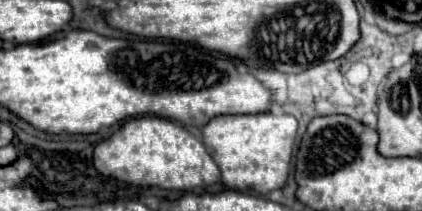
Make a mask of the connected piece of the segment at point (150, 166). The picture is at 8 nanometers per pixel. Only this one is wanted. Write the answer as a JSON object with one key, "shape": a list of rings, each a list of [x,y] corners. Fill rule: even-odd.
{"shape":[[[141,116],[131,118],[125,124],[119,126],[117,132],[113,132],[111,138],[99,142],[93,150],[93,166],[95,170],[105,178],[115,178],[133,186],[157,186],[163,190],[195,190],[195,188],[207,188],[219,180],[219,168],[213,162],[213,158],[207,154],[203,142],[195,138],[191,132],[187,132],[181,124],[175,124],[165,118],[157,116]]]}

